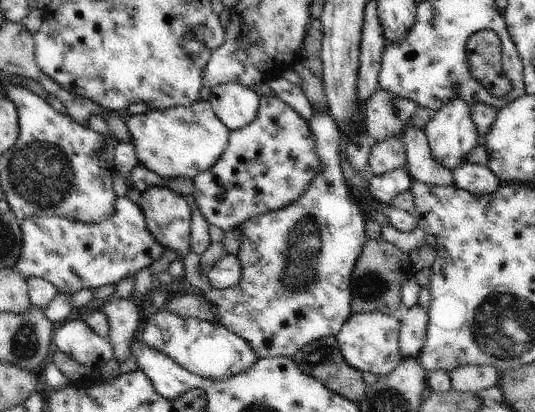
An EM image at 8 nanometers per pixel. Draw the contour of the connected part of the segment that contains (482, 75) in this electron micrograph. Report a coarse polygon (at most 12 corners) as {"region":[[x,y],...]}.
{"region":[[493,29],[469,36],[473,80],[497,98],[513,89]]}

